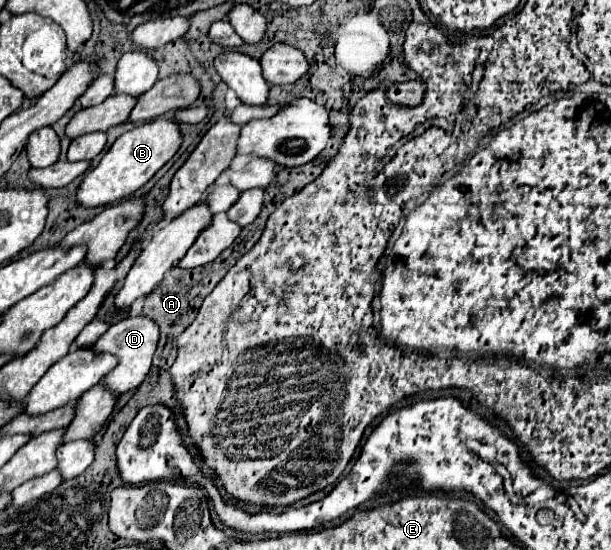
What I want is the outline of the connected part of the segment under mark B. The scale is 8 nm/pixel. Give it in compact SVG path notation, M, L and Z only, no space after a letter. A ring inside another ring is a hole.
M154 119L150 123L138 125L132 131L120 135L112 147L106 151L98 167L88 171L76 197L84 207L100 207L106 203L116 203L140 189L172 155L180 149L182 135L178 125L172 119Z

